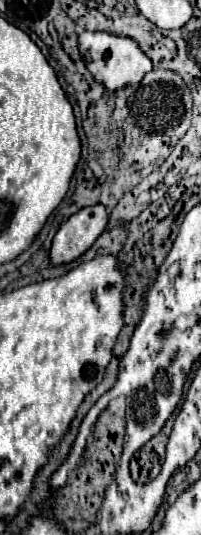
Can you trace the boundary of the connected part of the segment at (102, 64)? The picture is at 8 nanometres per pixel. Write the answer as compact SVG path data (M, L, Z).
M82 32L78 38L80 54L84 56L86 68L94 74L98 82L102 82L108 90L120 90L128 84L138 84L144 74L152 70L152 60L140 50L138 42L126 36L116 36L110 32Z

